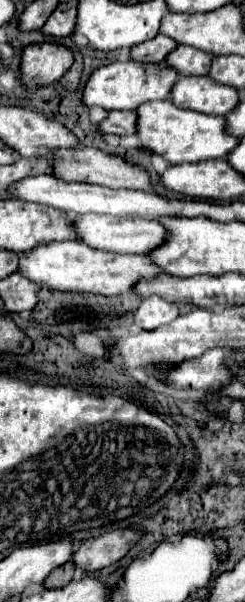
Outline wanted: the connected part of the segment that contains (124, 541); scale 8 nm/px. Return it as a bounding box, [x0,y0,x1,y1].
[73,528,143,572]

